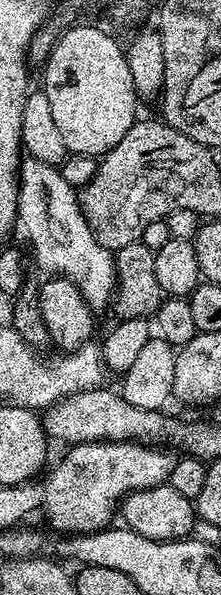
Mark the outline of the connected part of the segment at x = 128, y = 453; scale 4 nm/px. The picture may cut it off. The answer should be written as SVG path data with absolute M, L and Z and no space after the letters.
M78 442L76 444L70 445L68 447L69 450L65 455L62 456L61 459L57 462L57 467L54 468L53 471L50 469L48 471L49 478L46 477L44 479L45 484L45 505L43 507L43 515L45 514L45 518L50 522L51 525L54 526L58 531L56 532L61 536L72 536L75 534L93 534L96 530L106 529L110 525L109 522L119 510L119 503L124 500L124 498L129 495L131 492L135 492L136 490L142 490L143 488L155 488L156 486L166 485L169 481L169 477L171 476L171 468L175 468L175 464L177 463L178 455L176 453L170 452L165 448L158 448L153 444L146 444L143 442Z

